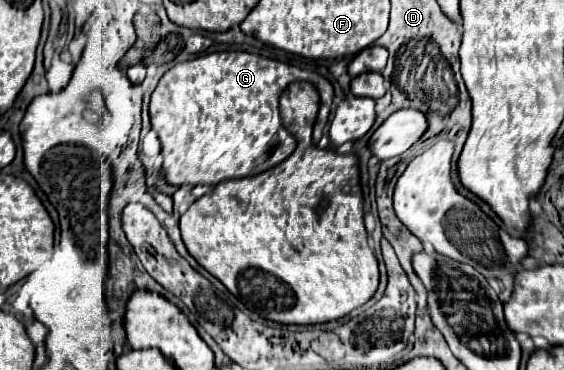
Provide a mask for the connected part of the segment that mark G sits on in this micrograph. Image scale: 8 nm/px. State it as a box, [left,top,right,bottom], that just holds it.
[149,52,333,186]

